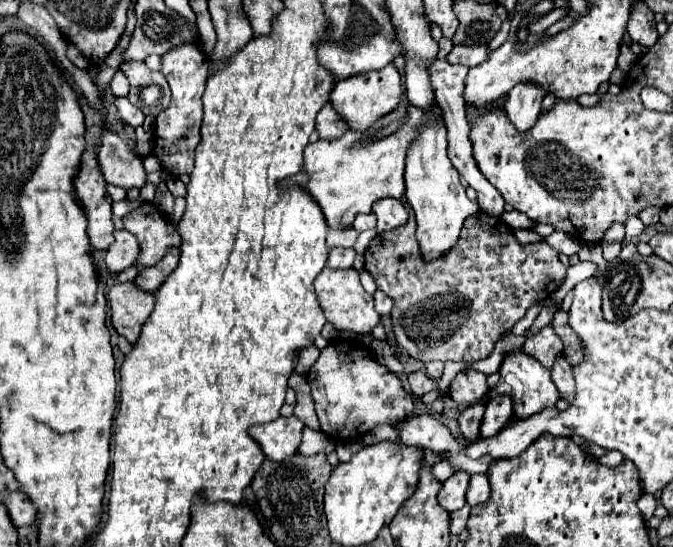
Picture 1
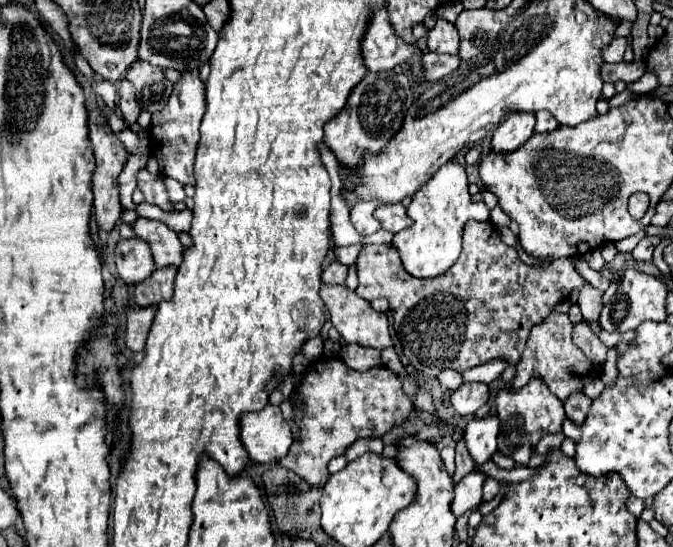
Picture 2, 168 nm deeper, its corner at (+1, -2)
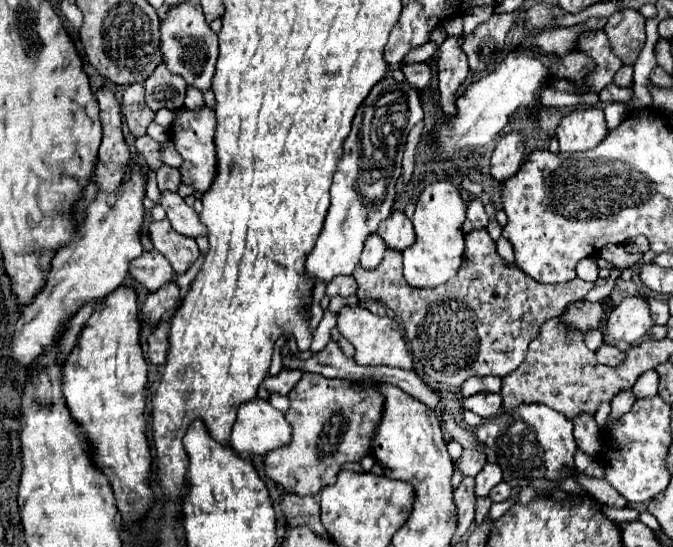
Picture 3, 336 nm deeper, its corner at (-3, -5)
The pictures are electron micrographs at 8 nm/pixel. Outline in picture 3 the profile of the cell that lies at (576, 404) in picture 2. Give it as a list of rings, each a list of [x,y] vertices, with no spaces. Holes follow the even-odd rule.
[[[580,414],[572,422],[574,422],[574,438],[576,438],[578,448],[590,456],[596,456],[602,442],[600,442],[600,432],[598,432],[600,428],[598,428],[594,416]]]

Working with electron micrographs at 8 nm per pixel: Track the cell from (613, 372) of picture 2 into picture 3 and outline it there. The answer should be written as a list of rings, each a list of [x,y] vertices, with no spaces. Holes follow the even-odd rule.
[[[632,390],[622,392],[620,396],[614,396],[614,398],[612,398],[612,402],[610,402],[610,406],[612,406],[610,416],[612,416],[612,418],[620,418],[622,414],[626,414],[626,412],[632,408],[634,400],[636,400],[636,396],[634,396],[634,392],[632,392]]]

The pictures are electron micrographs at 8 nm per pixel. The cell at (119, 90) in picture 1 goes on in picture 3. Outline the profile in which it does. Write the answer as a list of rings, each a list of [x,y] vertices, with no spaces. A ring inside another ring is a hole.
[[[142,84],[126,86],[122,94],[122,114],[134,136],[144,136],[148,124],[154,120],[154,112],[144,102]]]

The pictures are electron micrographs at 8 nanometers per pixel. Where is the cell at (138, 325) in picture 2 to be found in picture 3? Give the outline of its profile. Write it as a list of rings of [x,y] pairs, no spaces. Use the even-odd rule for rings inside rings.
[[[160,322],[154,326],[154,330],[146,338],[148,346],[148,360],[152,364],[164,364],[166,350],[168,350],[168,322]]]

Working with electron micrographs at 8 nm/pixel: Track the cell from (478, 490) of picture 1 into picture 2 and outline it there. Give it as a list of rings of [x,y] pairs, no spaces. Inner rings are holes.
[[[488,477],[488,479],[486,479],[486,483],[484,483],[484,501],[492,501],[492,499],[498,495],[500,485],[502,485],[502,483],[500,483],[498,479]]]

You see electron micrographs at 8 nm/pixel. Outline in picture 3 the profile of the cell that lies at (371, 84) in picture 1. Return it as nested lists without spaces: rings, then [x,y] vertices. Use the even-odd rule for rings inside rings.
[[[382,78],[360,104],[352,120],[350,136],[342,146],[342,156],[330,188],[332,204],[322,234],[306,260],[306,270],[316,276],[316,280],[328,284],[338,274],[352,274],[360,264],[364,240],[376,232],[378,224],[392,212],[392,202],[396,198],[394,186],[402,172],[402,150],[408,132],[422,118],[424,110],[418,90],[396,84],[392,78]]]

